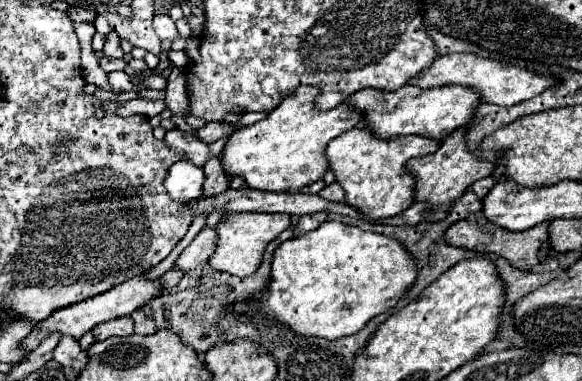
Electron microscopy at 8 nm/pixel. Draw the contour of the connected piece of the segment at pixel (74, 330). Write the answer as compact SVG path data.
M139 275L139 277L133 277L133 279L125 281L123 285L117 285L115 289L109 289L107 293L103 293L99 297L91 297L91 299L81 301L79 305L71 305L67 309L57 309L55 313L51 313L51 317L47 317L47 319L43 319L41 323L35 325L35 329L27 335L27 339L21 341L21 349L25 353L31 353L33 349L39 347L39 343L43 339L47 339L53 333L71 335L71 337L81 339L91 327L95 327L95 325L99 325L103 321L109 321L109 319L115 319L115 317L123 317L123 315L131 315L135 309L139 309L147 301L151 301L159 293L159 289L161 289L159 281L147 281L143 275Z

